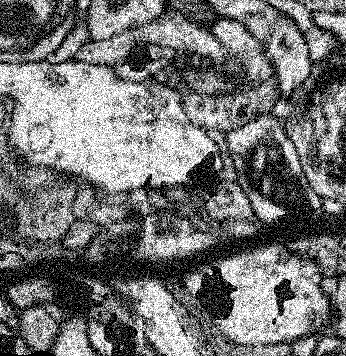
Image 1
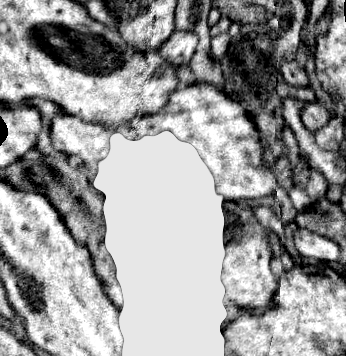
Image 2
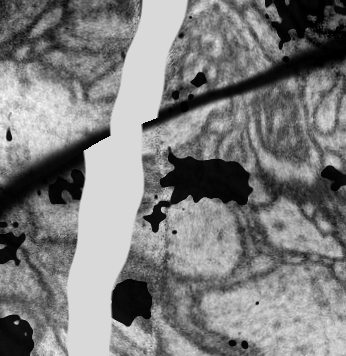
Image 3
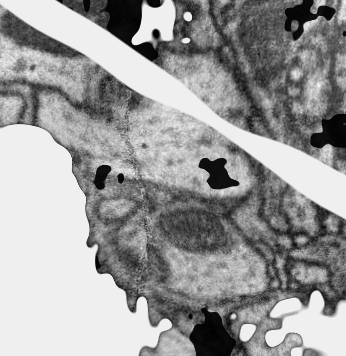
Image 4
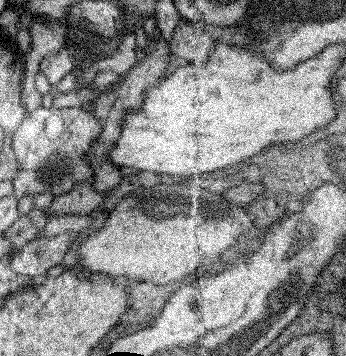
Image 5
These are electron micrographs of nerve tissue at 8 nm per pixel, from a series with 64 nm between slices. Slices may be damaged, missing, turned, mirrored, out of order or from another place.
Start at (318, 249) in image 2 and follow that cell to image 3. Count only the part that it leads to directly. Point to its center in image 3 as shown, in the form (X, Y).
(294, 231)

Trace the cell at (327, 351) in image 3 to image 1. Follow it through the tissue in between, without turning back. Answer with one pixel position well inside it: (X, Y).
(258, 294)

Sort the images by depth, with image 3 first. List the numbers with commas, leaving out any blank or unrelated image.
3, 1, 5, 4, 2

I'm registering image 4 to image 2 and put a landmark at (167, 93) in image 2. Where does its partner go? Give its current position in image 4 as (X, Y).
(174, 60)

